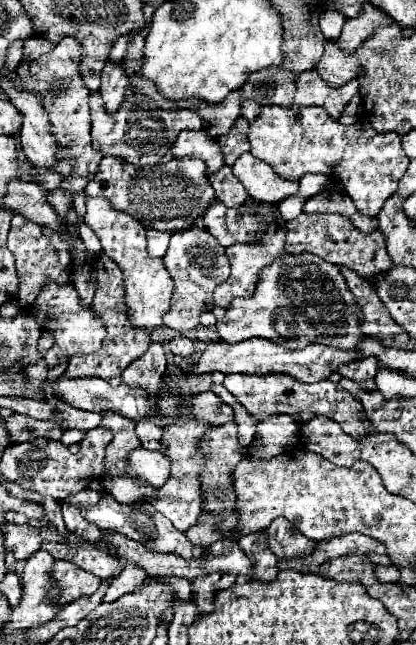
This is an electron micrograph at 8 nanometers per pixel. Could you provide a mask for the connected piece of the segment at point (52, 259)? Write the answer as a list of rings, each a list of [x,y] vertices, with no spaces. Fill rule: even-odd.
[[[12,221],[12,227],[10,227],[10,233],[8,233],[8,249],[12,251],[14,259],[16,259],[16,273],[20,277],[20,283],[18,283],[18,301],[22,307],[30,307],[38,293],[42,291],[42,285],[46,285],[46,281],[54,281],[54,283],[68,283],[70,281],[70,245],[66,245],[66,241],[62,241],[62,237],[58,237],[58,233],[54,233],[52,229],[46,229],[44,225],[30,225],[30,223],[22,223],[18,227],[14,227],[14,221]]]

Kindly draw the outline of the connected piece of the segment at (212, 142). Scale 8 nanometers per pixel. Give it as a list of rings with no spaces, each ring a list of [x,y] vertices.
[[[182,131],[172,145],[174,157],[198,157],[202,159],[210,171],[218,171],[224,165],[224,155],[216,139],[212,139],[206,131]]]

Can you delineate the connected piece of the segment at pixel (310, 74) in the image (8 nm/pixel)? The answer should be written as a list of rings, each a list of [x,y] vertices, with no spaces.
[[[306,71],[296,79],[296,95],[292,101],[292,109],[316,105],[338,121],[344,107],[356,93],[358,93],[358,79],[350,81],[350,85],[334,89],[328,87],[316,71]]]

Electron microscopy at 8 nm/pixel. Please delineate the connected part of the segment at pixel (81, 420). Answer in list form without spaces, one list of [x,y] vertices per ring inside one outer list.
[[[60,403],[58,405],[60,411],[62,411],[62,417],[64,421],[68,421],[68,425],[72,429],[82,429],[82,431],[90,431],[90,429],[96,429],[102,421],[102,417],[99,413],[82,411],[80,409],[74,409],[66,403]]]

